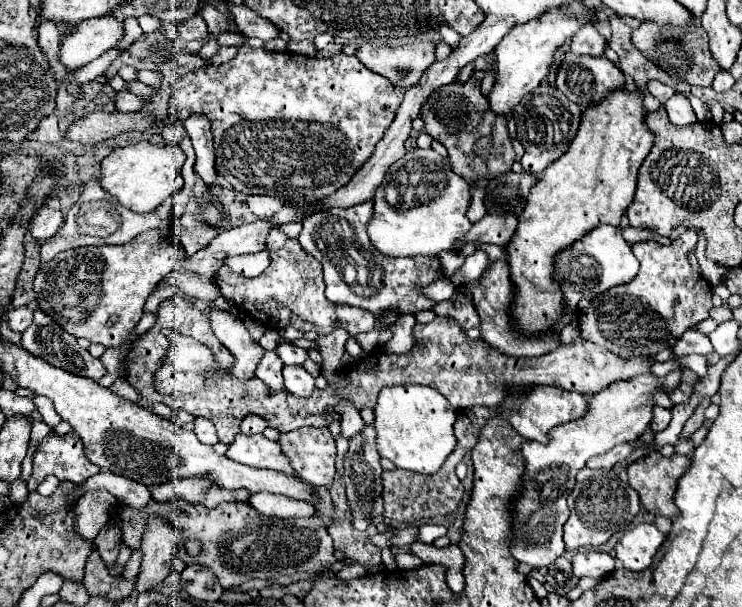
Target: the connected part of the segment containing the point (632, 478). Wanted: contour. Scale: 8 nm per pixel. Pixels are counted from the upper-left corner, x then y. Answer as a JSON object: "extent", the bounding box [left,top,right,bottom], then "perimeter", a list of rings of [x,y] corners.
{"extent":[628,452,692,518],"perimeter":[[[652,452],[652,454],[644,456],[642,460],[636,460],[636,462],[628,464],[628,482],[640,494],[640,502],[650,514],[654,514],[654,516],[660,514],[660,516],[668,516],[668,518],[678,516],[678,506],[674,504],[676,482],[682,476],[682,472],[690,466],[690,462],[692,460],[688,456],[664,458],[658,452]]]}

